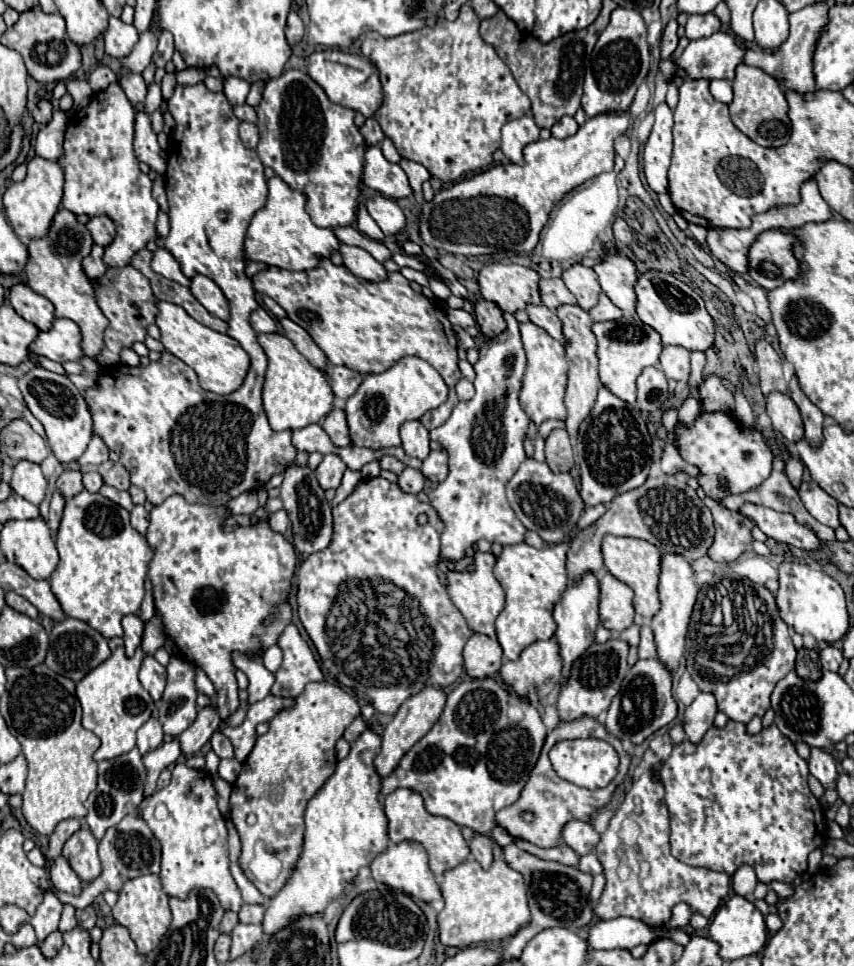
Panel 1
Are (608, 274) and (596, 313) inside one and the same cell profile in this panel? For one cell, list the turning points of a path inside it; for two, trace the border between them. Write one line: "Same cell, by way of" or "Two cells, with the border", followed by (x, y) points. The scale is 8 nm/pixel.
Two cells, with the border (602, 293), (605, 293), (609, 297), (609, 300), (611, 300), (611, 302), (613, 302), (613, 304), (615, 304), (617, 308), (620, 308), (626, 315)

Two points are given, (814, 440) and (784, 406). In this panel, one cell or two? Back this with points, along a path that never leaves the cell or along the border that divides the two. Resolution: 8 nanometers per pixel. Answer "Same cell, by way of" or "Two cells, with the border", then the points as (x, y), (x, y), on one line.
Two cells, with the border (788, 394), (793, 399), (793, 402), (795, 402), (795, 404), (797, 404), (797, 406), (799, 407), (805, 429), (804, 439)

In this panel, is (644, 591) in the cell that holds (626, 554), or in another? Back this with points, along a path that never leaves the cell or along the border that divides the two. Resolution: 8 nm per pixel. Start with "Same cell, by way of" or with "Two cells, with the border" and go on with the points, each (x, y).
Same cell, by way of (635, 574)

